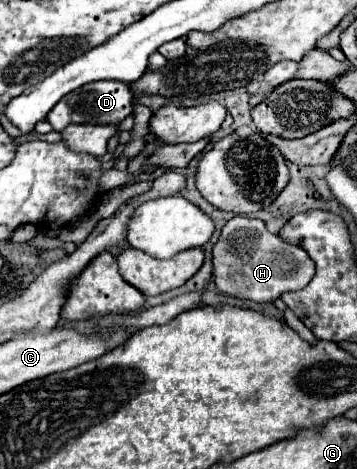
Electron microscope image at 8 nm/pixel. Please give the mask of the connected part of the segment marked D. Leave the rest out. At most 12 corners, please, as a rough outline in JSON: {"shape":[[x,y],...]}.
{"shape":[[100,80],[60,100],[46,120],[120,124],[132,114],[124,82]]}

